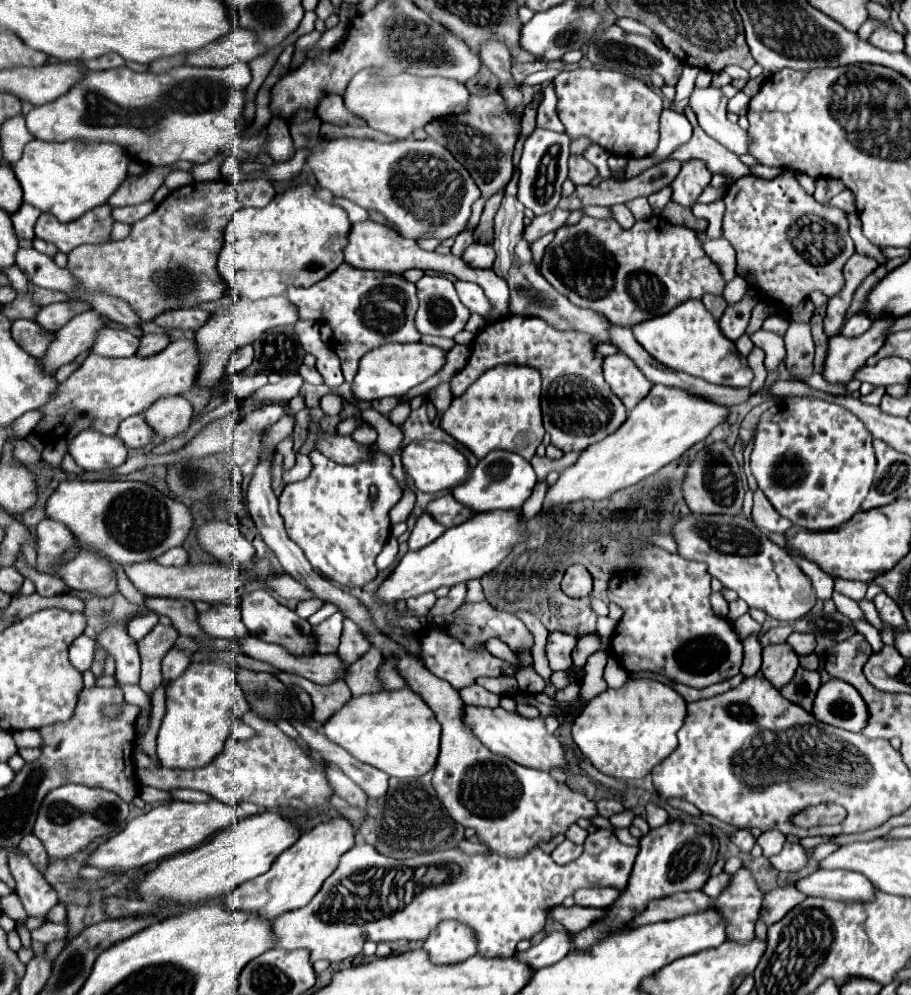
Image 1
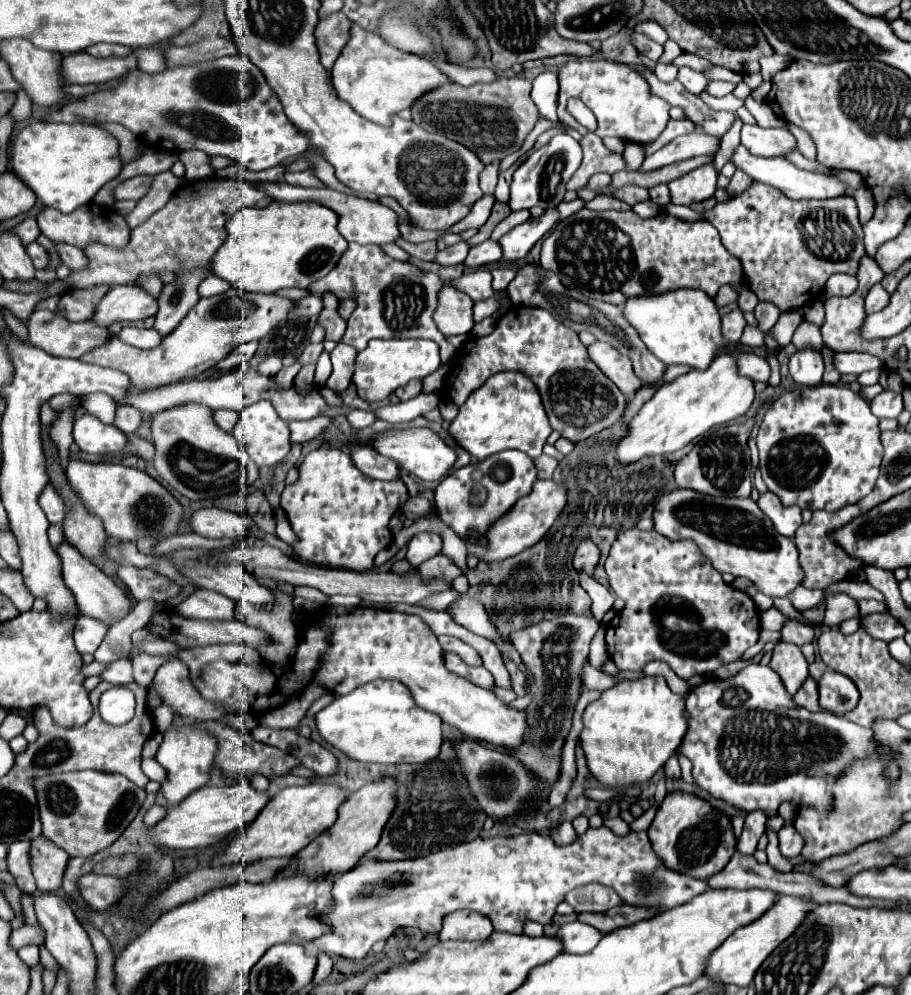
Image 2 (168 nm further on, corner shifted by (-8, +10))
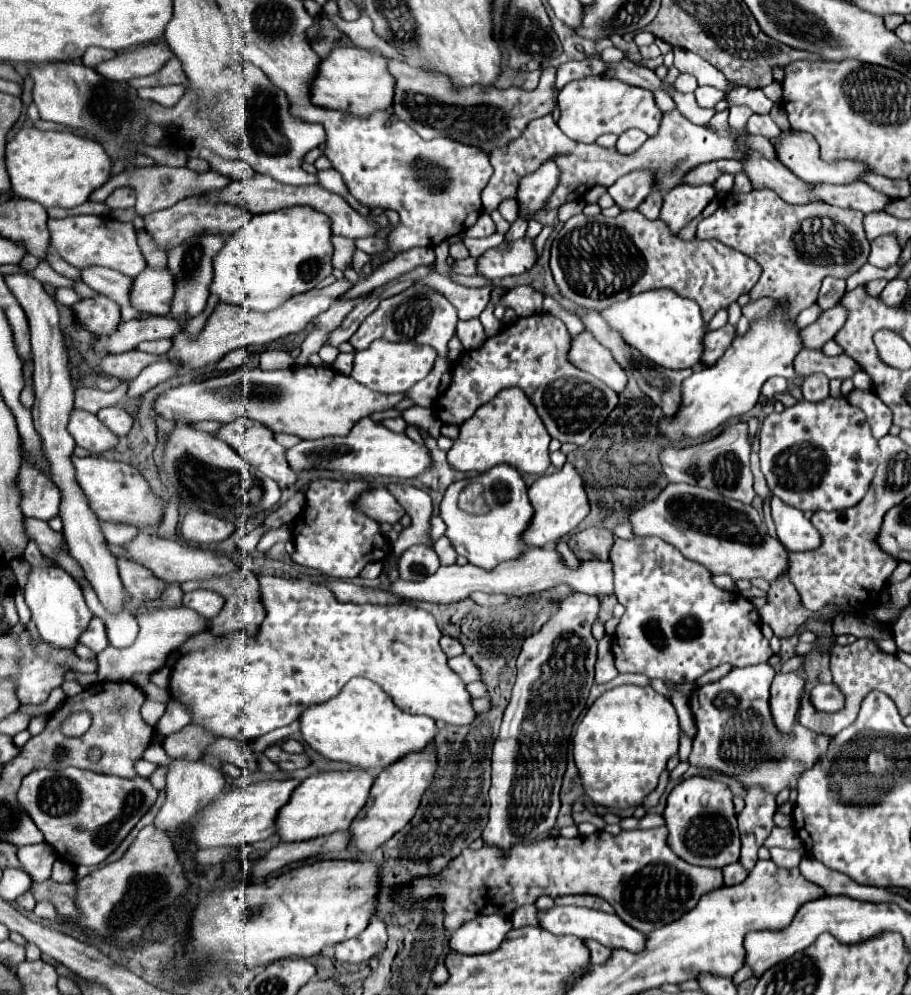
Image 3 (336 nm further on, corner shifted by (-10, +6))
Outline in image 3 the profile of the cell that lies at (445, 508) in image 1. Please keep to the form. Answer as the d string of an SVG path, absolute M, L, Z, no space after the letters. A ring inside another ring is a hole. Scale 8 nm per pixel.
M374 486L368 492L364 492L356 500L356 506L366 516L370 516L370 518L374 518L378 522L390 522L390 524L396 524L406 514L406 510L382 486Z

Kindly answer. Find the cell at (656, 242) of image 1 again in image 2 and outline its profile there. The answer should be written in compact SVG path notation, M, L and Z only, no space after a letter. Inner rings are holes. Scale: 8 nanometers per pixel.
M582 208L574 216L560 220L548 234L550 236L542 244L542 256L540 256L542 268L556 272L556 276L560 276L560 282L568 290L576 290L594 300L604 300L604 302L622 306L624 300L632 296L654 296L654 294L662 294L676 288L698 288L706 292L710 298L714 298L718 288L728 284L734 290L744 290L744 306L742 306L744 312L752 312L754 306L758 304L758 298L748 290L740 260L722 246L720 234L706 220L686 222L670 214L640 218L632 210L594 212L594 210Z

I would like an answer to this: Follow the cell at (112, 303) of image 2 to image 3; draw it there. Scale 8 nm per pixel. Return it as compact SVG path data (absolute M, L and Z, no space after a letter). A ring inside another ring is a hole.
M146 266L146 270L134 278L130 304L146 316L166 316L166 312L170 312L172 294L174 280L170 280L170 270L154 270Z

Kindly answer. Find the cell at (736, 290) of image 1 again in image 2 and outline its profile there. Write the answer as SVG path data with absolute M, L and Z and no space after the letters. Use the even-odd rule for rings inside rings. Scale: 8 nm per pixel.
M724 286L724 288L720 288L720 292L718 292L718 296L714 298L714 302L718 304L718 308L722 308L722 306L728 306L730 302L734 302L736 300L736 292L732 292L732 288L730 286Z

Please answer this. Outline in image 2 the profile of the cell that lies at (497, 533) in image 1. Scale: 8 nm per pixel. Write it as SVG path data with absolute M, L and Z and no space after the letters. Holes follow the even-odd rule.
M536 480L534 488L528 496L520 498L512 512L504 514L490 530L488 530L488 546L486 548L478 548L474 544L466 544L468 546L468 554L476 554L480 560L504 560L510 556L520 554L522 550L534 546L538 540L542 540L546 536L546 532L552 528L554 520L564 512L564 506L568 502L568 488L562 482L556 480Z

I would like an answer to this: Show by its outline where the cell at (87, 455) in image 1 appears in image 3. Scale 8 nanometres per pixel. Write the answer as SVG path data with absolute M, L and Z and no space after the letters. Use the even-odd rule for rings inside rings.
M74 410L68 430L72 438L76 440L76 446L88 450L90 454L102 454L118 444L118 436L110 432L98 418L96 414L84 412L84 410Z

